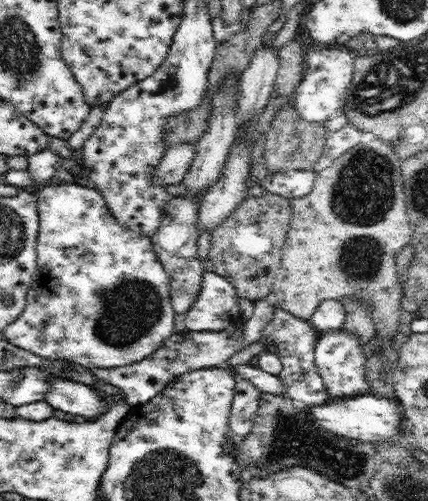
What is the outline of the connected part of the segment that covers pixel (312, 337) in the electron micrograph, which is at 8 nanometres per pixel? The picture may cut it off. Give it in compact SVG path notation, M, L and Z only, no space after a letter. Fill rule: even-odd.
M277 305L272 308L274 308L274 315L264 327L260 340L264 343L265 349L278 355L282 362L282 369L278 376L286 386L286 396L292 398L295 404L306 407L324 404L329 400L330 394L326 392L324 380L320 378L314 364L314 345L316 345L318 332L308 324L307 320L294 317L294 314L288 313Z

